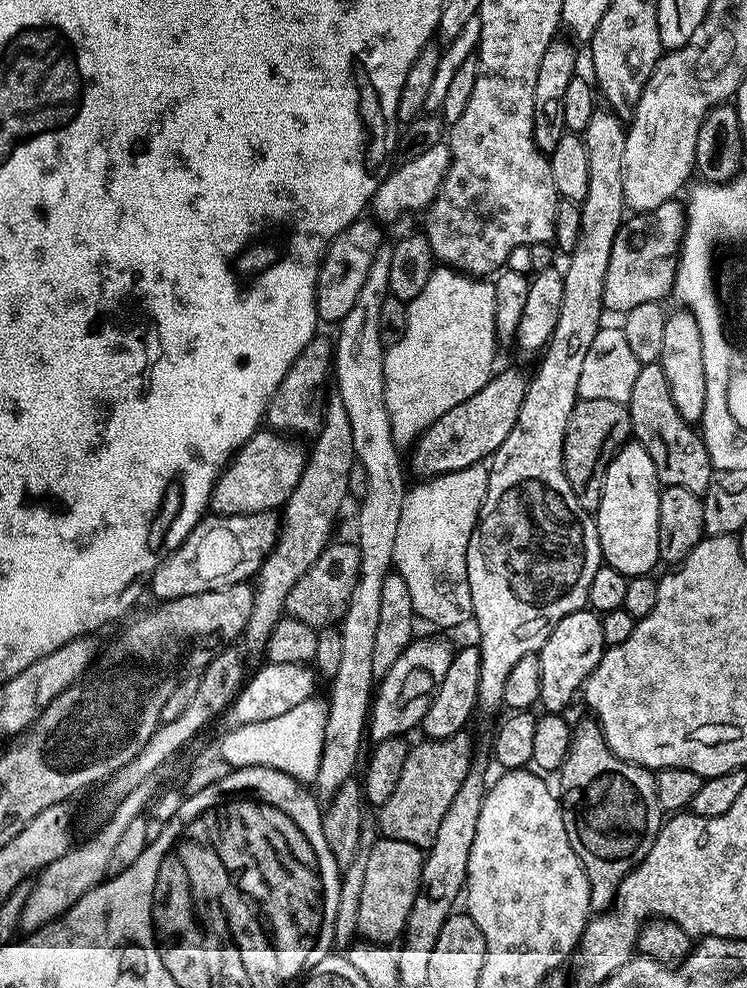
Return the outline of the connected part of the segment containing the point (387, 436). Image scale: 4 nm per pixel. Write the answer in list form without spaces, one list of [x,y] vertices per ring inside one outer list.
[[[381,243],[378,254],[374,254],[374,262],[370,262],[366,282],[362,282],[358,302],[354,302],[350,314],[346,314],[346,318],[340,321],[340,333],[335,333],[334,336],[334,392],[339,396],[342,406],[346,406],[346,418],[350,418],[350,434],[354,438],[356,462],[366,469],[367,489],[364,499],[358,504],[360,513],[356,516],[354,537],[354,543],[360,549],[360,573],[354,594],[350,594],[344,619],[338,624],[342,634],[342,662],[338,665],[338,674],[330,678],[329,684],[332,685],[328,688],[328,696],[326,695],[328,717],[320,765],[314,781],[315,795],[320,798],[332,797],[347,780],[353,779],[352,771],[360,760],[360,746],[366,738],[368,713],[374,695],[374,637],[378,631],[382,582],[394,568],[394,542],[406,493],[406,464],[405,461],[404,464],[400,461],[402,452],[394,442],[386,406],[386,345],[378,330],[378,314],[382,314],[382,302],[386,302],[390,295],[391,253],[392,244]]]

